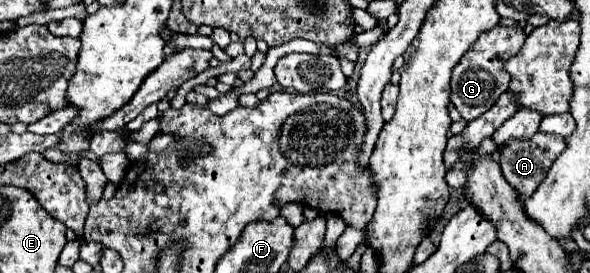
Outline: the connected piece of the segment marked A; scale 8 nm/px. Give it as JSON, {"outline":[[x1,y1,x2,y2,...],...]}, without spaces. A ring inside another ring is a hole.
{"outline":[[535,133,535,137,531,137,529,141,509,141,509,145,505,145,505,149,501,151,499,157,499,165,503,171,503,177,507,179,507,183,521,195,529,195,533,193,533,189,537,189,537,185,545,179,545,173,549,171,549,167,553,165,555,157,559,157,559,153,565,151,565,139,557,137,557,135,549,135,549,133]]}

